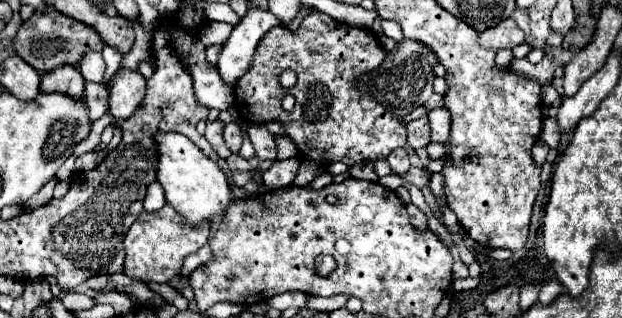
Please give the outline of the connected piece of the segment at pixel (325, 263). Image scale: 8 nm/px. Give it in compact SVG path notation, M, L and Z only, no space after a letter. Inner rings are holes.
M319 255L317 263L315 263L316 272L321 276L328 276L337 267L335 259L331 255Z

